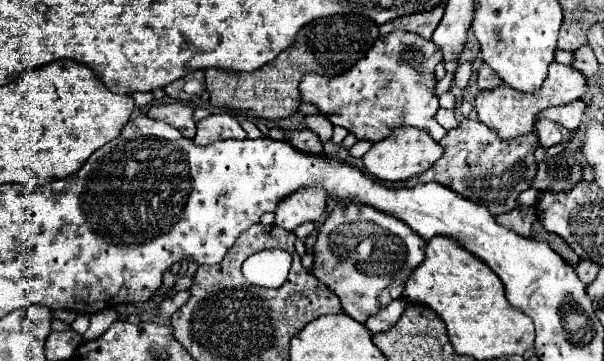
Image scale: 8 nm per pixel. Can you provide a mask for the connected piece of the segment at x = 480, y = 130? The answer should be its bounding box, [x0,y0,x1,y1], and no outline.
[385,118,537,214]

